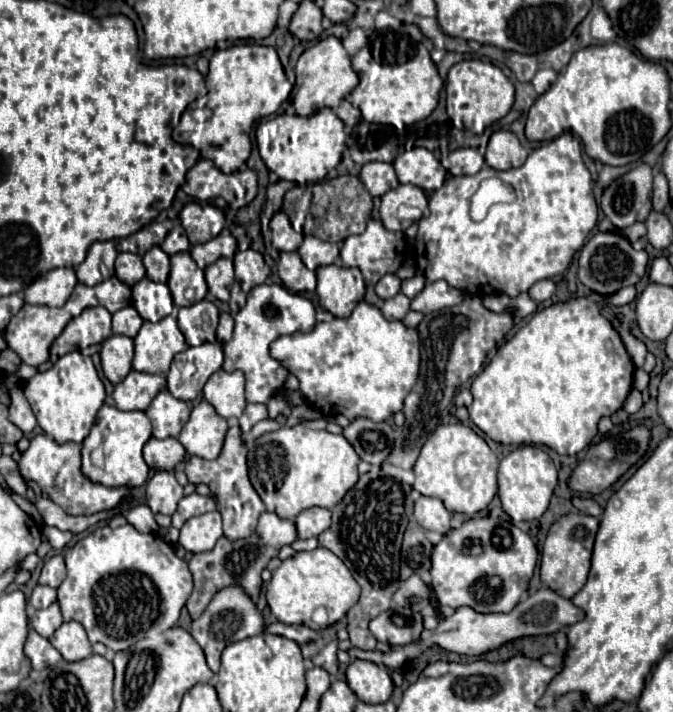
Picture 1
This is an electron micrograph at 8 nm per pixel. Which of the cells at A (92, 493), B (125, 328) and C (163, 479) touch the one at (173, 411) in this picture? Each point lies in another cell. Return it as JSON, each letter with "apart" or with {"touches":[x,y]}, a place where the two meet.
{"A":"apart","B":"apart","C":"apart"}

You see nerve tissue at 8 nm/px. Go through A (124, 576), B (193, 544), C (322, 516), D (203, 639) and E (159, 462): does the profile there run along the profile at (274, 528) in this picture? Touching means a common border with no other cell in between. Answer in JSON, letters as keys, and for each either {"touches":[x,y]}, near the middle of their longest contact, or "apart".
{"A":{"touches":[192,583]},"B":{"touches":[207,550]},"C":{"touches":[295,528]},"D":{"touches":[220,590]},"E":"apart"}

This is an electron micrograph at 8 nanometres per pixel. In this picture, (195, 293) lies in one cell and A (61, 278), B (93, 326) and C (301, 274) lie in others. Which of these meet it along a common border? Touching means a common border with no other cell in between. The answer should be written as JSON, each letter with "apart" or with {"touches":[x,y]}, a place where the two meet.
{"A":"apart","B":"apart","C":"apart"}

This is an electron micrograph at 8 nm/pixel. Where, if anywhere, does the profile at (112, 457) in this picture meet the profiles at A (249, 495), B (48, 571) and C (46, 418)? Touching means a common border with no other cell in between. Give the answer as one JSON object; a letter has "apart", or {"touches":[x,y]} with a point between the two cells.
{"A":"apart","B":"apart","C":{"touches":[93,423]}}

